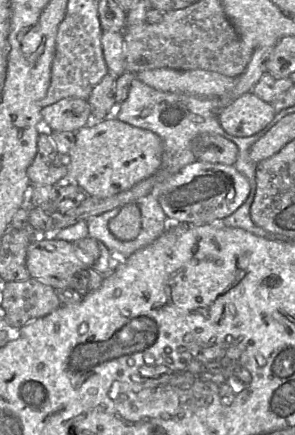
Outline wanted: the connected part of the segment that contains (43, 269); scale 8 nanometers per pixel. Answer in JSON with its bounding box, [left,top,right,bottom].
[26,235,88,289]

